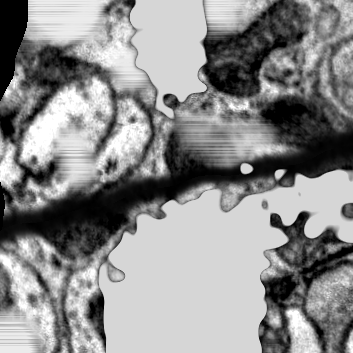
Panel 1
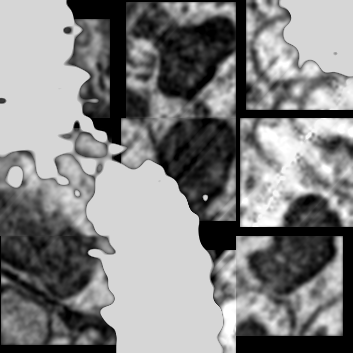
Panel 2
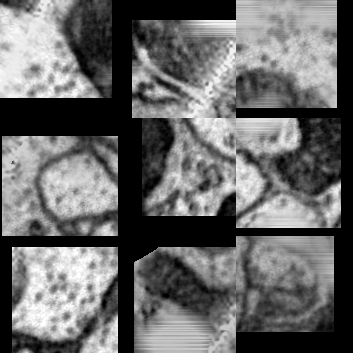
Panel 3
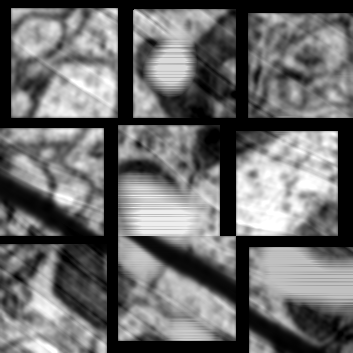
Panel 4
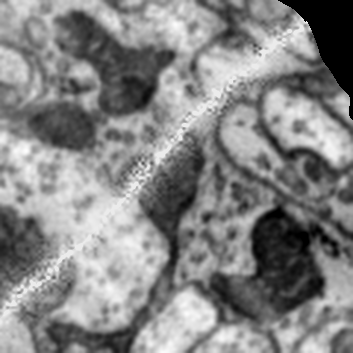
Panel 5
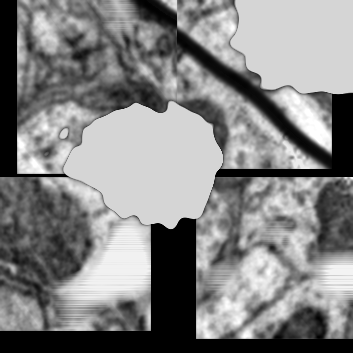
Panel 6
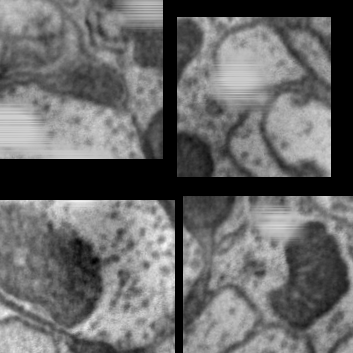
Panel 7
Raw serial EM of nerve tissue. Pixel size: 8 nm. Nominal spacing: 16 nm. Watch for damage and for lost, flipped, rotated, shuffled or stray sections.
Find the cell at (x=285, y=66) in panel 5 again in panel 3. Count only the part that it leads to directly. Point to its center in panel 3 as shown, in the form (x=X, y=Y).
(x=76, y=188)

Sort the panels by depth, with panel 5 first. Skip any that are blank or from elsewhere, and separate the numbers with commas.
5, 1, 3, 2, 7, 6, 4

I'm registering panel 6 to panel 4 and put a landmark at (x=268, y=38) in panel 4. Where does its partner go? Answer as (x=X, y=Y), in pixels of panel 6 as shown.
(x=110, y=6)

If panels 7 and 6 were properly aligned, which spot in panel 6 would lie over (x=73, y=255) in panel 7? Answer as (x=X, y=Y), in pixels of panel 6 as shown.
(x=61, y=210)

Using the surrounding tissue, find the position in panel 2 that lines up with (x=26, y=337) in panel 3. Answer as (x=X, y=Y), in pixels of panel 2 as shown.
(x=92, y=317)

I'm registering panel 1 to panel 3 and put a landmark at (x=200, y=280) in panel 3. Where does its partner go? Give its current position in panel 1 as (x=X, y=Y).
(x=249, y=24)

